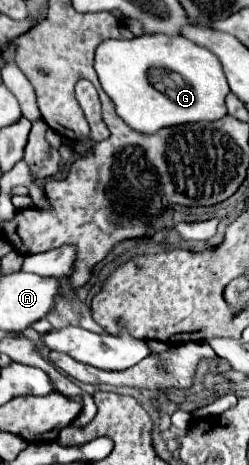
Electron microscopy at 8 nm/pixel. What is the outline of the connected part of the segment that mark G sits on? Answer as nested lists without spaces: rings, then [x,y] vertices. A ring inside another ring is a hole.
[[[143,34],[133,40],[105,40],[95,52],[95,70],[103,90],[113,100],[117,114],[133,128],[143,134],[153,134],[165,126],[177,126],[187,122],[213,122],[227,114],[225,96],[229,94],[227,78],[221,62],[207,48],[183,38],[165,34]]]

